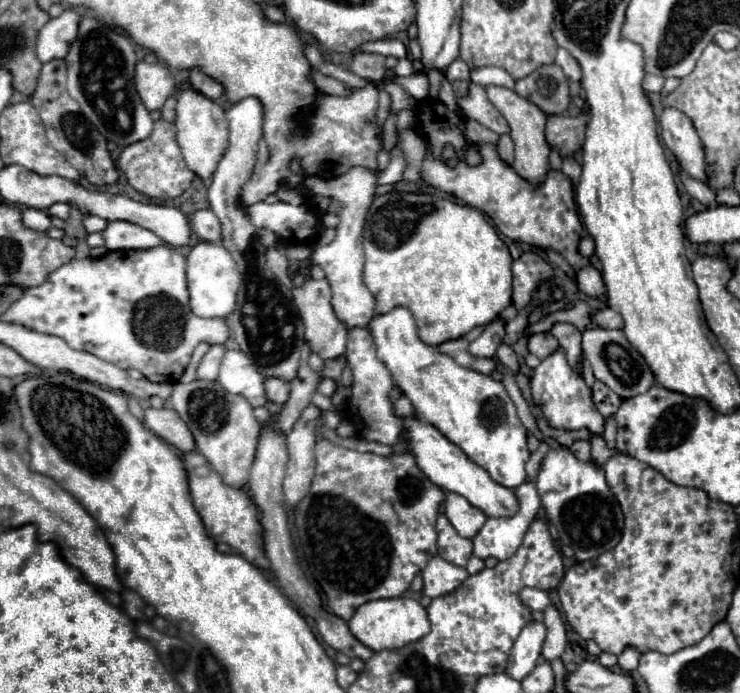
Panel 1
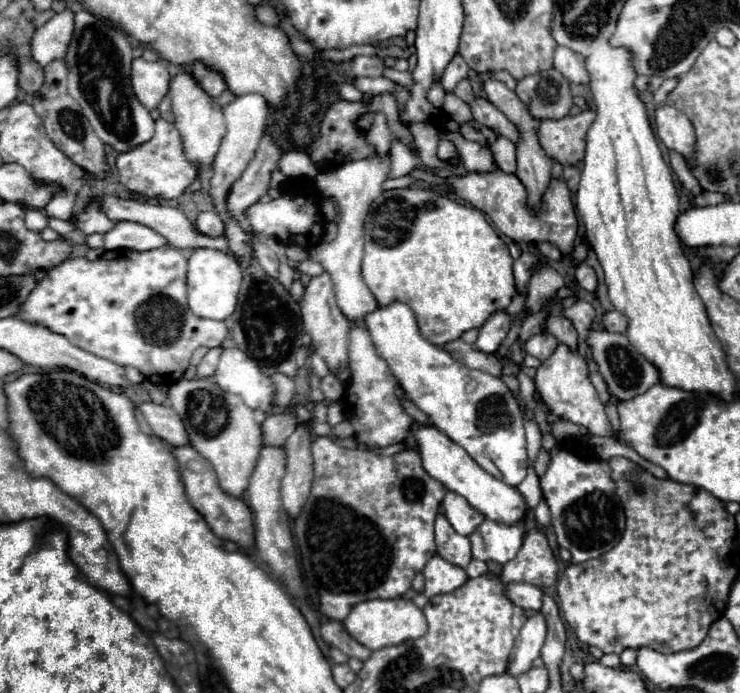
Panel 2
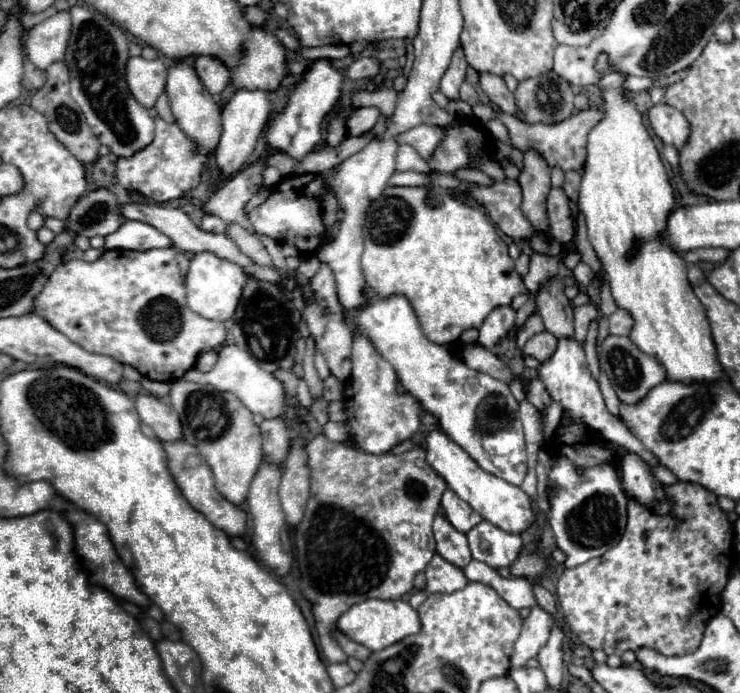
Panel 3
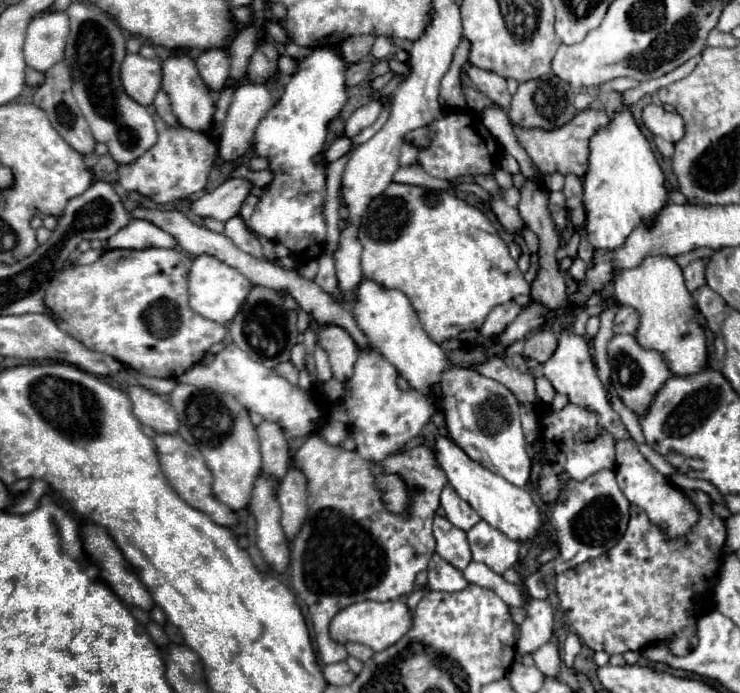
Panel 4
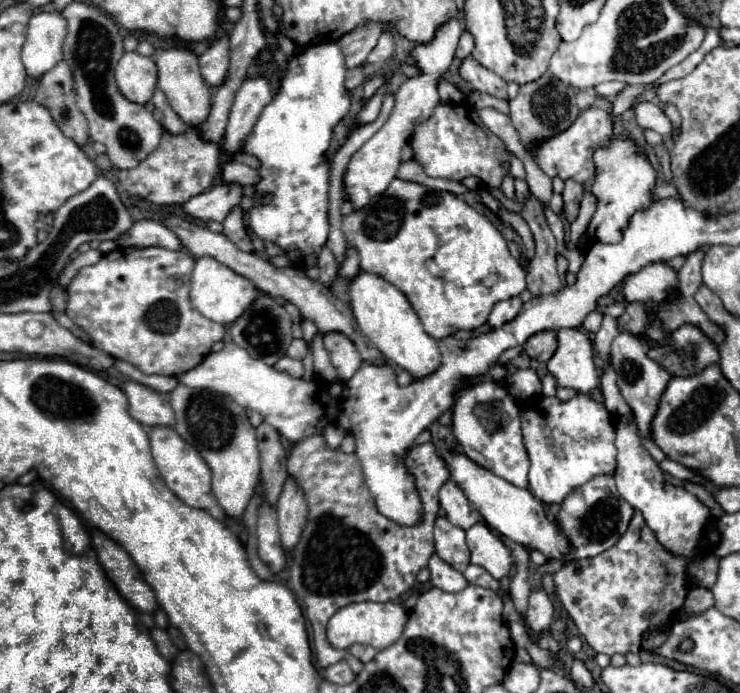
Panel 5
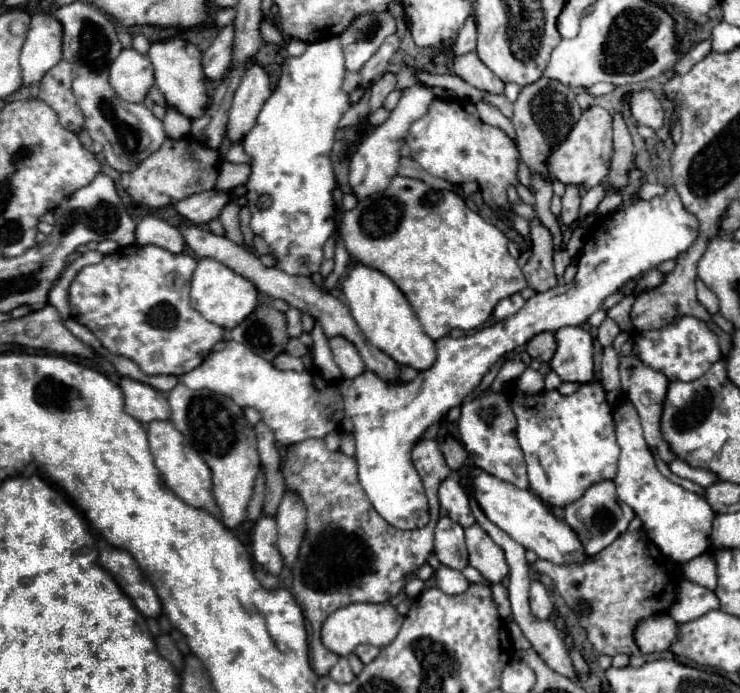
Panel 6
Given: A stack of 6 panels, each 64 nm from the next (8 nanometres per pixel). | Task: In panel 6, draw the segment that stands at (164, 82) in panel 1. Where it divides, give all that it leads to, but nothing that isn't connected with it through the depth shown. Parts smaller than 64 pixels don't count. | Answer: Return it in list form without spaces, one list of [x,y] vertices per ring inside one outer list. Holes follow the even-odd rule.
[[[128,48],[112,62],[110,84],[116,90],[118,98],[126,102],[142,102],[150,88],[154,86],[154,70],[148,56],[138,54]]]

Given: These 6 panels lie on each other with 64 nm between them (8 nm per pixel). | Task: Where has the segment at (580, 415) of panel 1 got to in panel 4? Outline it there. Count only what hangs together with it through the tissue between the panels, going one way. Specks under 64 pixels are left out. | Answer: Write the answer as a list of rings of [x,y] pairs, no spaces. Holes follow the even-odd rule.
[[[572,330],[562,332],[558,336],[558,348],[556,348],[554,356],[548,362],[544,362],[542,372],[544,372],[544,378],[554,386],[556,392],[562,392],[562,394],[568,396],[570,404],[582,406],[588,412],[598,414],[598,426],[604,428],[614,440],[632,440],[626,426],[622,424],[620,416],[612,410],[612,406],[606,400],[606,392],[604,392],[602,384],[600,384],[600,380],[596,376],[596,368],[594,368],[594,364],[590,360],[588,342],[582,336],[576,336]],[[636,444],[636,448],[642,452],[642,456],[660,472],[660,474],[664,474],[664,476],[670,476],[670,474],[674,474],[676,470],[660,456],[660,454],[656,454],[656,452],[652,452],[652,448],[648,448],[648,444]]]

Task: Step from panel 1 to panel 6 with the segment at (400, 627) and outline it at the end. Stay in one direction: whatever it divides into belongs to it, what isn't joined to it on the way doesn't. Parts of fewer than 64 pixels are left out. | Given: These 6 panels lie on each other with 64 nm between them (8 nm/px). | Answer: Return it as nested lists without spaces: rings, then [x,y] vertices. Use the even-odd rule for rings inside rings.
[[[384,602],[384,604],[348,604],[344,608],[338,608],[332,616],[328,616],[328,620],[322,626],[322,642],[328,650],[332,650],[340,656],[352,654],[354,648],[360,644],[372,644],[372,646],[384,648],[396,638],[402,622],[404,622],[404,618],[388,602]]]

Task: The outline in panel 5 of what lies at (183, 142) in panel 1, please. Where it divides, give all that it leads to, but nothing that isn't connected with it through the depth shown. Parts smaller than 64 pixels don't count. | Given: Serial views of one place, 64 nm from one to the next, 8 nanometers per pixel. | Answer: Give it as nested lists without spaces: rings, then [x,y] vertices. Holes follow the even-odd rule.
[[[168,48],[168,50],[158,50],[154,54],[154,60],[158,64],[158,88],[166,94],[174,112],[188,126],[202,124],[210,112],[210,88],[208,84],[204,84],[200,76],[196,54],[186,48]]]

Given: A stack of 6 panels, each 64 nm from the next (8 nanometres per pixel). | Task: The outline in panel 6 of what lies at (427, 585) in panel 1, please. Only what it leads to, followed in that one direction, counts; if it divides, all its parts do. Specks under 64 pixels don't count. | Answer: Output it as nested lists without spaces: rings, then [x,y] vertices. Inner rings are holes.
[[[432,554],[428,564],[434,568],[434,578],[436,578],[436,586],[446,592],[446,594],[462,594],[470,582],[462,576],[462,572],[454,570],[454,568],[448,568],[444,564],[438,562],[438,558]]]

